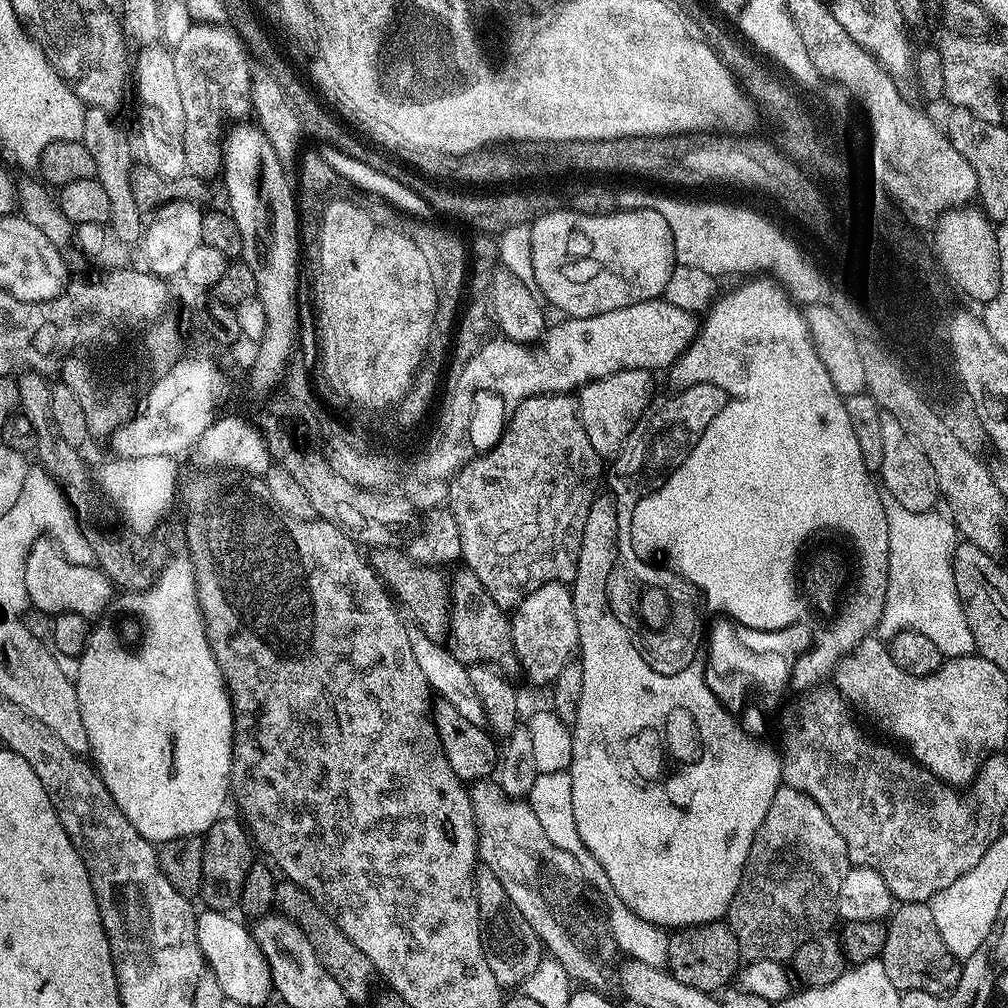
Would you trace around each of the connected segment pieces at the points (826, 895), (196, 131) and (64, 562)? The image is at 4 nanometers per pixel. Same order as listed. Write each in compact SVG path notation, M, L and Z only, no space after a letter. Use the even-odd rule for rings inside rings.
M780 787L774 794L774 802L770 802L770 810L766 810L766 818L762 818L762 826L758 826L758 834L754 834L742 882L728 907L726 923L734 938L738 938L741 957L748 962L788 962L806 942L831 933L832 923L838 920L838 890L842 890L842 878L846 878L849 867L846 842L842 834L834 830L830 818L822 814L822 806L818 806L818 802L814 802L814 798L802 790Z
M196 22L172 56L185 114L182 145L186 166L193 177L209 178L222 168L222 152L217 140L224 116L240 118L250 108L250 67L244 61L246 48L236 32L227 27Z
M39 538L32 544L26 558L26 590L28 602L40 612L73 612L95 618L103 612L114 595L114 585L99 568L70 562L51 538Z

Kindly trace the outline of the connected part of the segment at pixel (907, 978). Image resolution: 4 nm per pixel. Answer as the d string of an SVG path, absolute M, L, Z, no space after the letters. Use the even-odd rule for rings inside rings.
M901 903L893 911L886 927L886 946L879 960L886 966L886 978L896 989L902 994L925 992L935 996L954 991L960 981L962 964L954 954L950 954L950 950L946 950L946 942L942 942L942 934L938 934L938 926L934 926L931 903Z

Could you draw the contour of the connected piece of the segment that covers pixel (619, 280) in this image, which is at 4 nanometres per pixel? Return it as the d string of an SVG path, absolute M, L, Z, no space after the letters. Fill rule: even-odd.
M649 208L619 210L609 216L591 216L588 212L566 212L558 218L540 221L532 230L532 265L538 292L568 318L590 318L606 310L622 310L638 302L659 300L670 282L676 264L676 251L670 226L662 214Z

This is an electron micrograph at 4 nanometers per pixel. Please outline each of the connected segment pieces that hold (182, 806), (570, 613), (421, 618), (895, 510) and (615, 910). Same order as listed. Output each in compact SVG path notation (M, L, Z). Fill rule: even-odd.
M181 554L165 563L154 583L150 587L140 590L140 604L136 604L144 616L148 616L148 648L144 648L144 656L140 660L128 660L120 648L116 648L116 640L112 640L112 632L108 632L108 624L91 625L88 640L84 649L80 651L74 683L78 694L78 706L82 710L82 722L86 726L86 738L90 756L96 759L95 767L99 776L104 780L106 790L114 798L118 810L130 818L130 826L142 834L142 838L152 841L159 846L167 840L182 838L183 836L198 836L208 831L208 827L220 819L225 811L224 803L229 803L232 787L232 735L236 729L236 718L232 715L232 696L228 692L228 682L224 679L222 670L208 641L208 630L204 625L204 612L200 609L200 602L196 597L196 567L187 555Z
M558 582L538 586L538 590L534 590L534 594L526 597L511 613L510 623L515 663L524 667L530 683L552 686L563 668L573 663L580 646L571 587Z
M400 546L371 549L370 563L376 575L384 581L385 588L398 601L399 607L407 615L408 612L412 615L413 621L411 620L411 623L413 625L416 623L420 627L417 628L419 635L439 642L449 635L448 614L450 601L448 589L450 584L439 567L425 567L417 563Z
M882 495L882 506L886 510L886 526L890 530L890 546L886 549L888 565L888 590L886 592L886 606L880 619L878 629L879 639L887 642L893 640L900 632L917 632L926 634L934 646L945 656L971 656L976 652L974 634L970 634L970 626L966 622L966 614L960 605L956 593L956 583L952 573L952 559L958 543L956 525L947 515L939 516L939 511L915 512L906 510L898 498Z
M571 771L565 772L541 772L534 780L526 802L534 810L534 814L541 824L542 830L546 830L546 835L558 850L566 850L578 862L582 874L600 894L601 901L608 913L608 924L612 927L612 936L616 940L617 949L621 953L625 952L625 957L633 960L646 962L646 966L664 968L668 962L668 938L669 933L661 928L659 924L651 924L626 906L622 898L618 896L618 890L610 884L610 878L606 878L606 870L590 854L582 840L582 834L578 832L578 822L574 820L574 794L572 793Z

